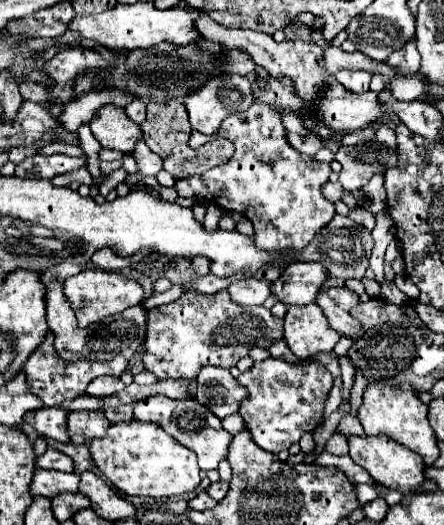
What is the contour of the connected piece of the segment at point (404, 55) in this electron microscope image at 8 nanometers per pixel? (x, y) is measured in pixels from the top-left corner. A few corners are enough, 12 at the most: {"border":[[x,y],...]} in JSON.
{"border":[[415,39],[391,53],[387,63],[399,73],[419,71]]}

